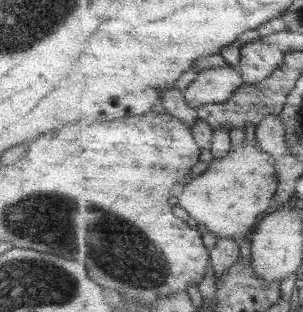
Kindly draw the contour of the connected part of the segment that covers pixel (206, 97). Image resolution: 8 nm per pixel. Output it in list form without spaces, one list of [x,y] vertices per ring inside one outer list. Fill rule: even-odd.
[[[227,64],[217,70],[202,71],[183,97],[196,109],[208,104],[222,104],[230,101],[244,83],[246,84],[239,67]]]

